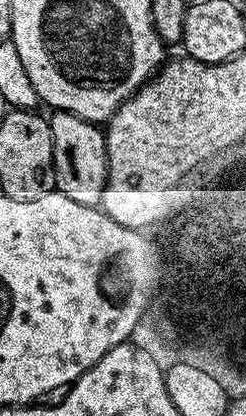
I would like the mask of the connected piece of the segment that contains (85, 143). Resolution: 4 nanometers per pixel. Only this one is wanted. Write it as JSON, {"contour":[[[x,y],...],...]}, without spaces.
{"contour":[[[53,110],[48,119],[53,145],[55,189],[79,204],[100,207],[109,175],[104,129],[98,123],[83,120],[66,110]]]}

